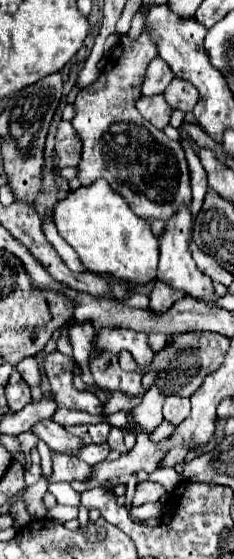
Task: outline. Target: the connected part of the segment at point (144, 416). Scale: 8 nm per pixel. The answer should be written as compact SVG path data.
M150 387L150 391L144 395L142 403L130 411L118 411L108 415L108 421L116 427L138 427L138 431L126 431L126 447L132 449L136 443L136 435L138 433L146 433L152 435L156 431L156 427L164 421L162 417L162 403L164 403L164 395L160 393L158 387Z

